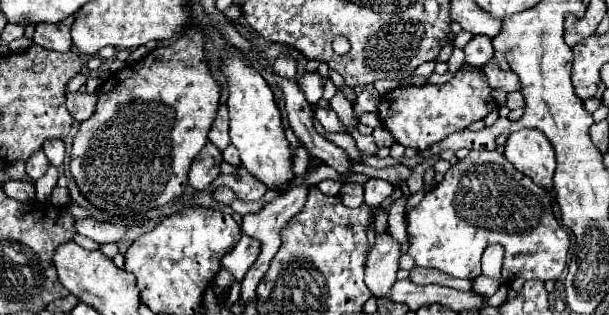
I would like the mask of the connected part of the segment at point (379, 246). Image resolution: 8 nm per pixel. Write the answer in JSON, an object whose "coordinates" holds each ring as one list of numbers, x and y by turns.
{"coordinates":[[384,230,376,236,376,244,366,260,366,286,374,296,386,296,396,282,400,268,400,244]]}

